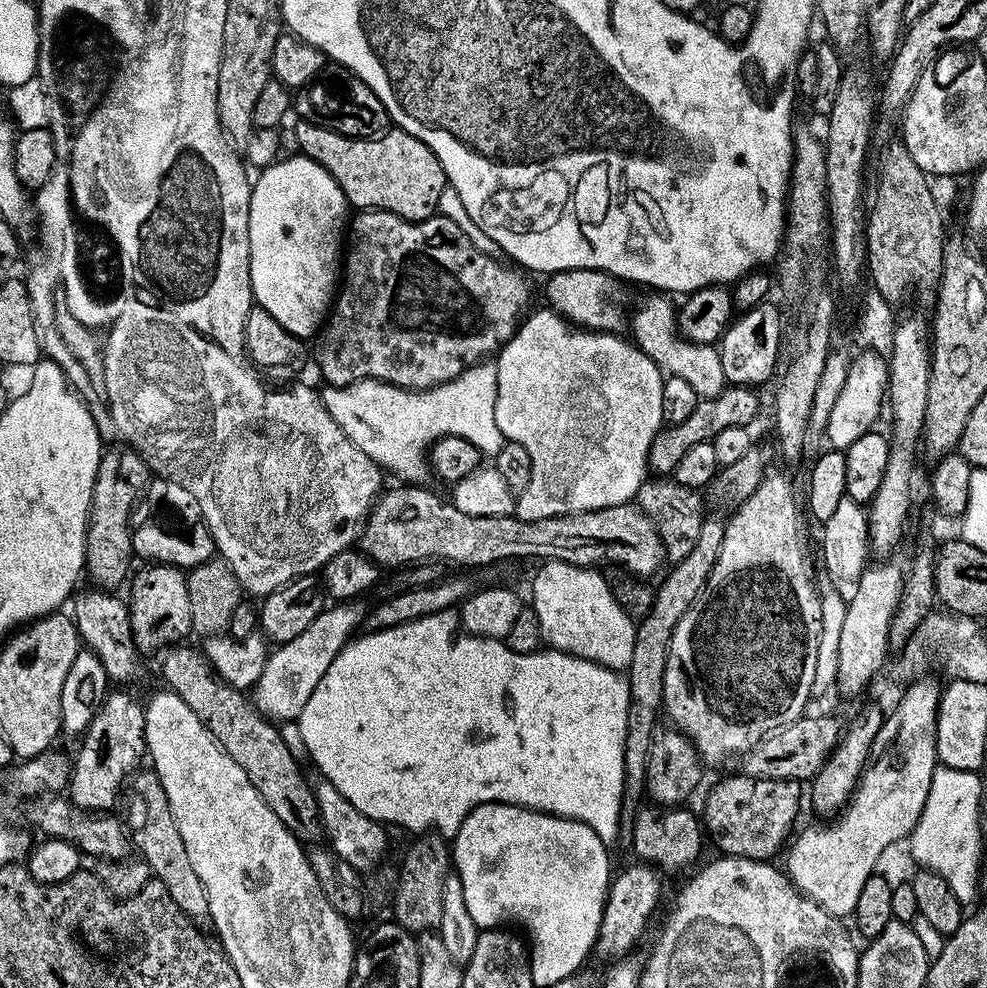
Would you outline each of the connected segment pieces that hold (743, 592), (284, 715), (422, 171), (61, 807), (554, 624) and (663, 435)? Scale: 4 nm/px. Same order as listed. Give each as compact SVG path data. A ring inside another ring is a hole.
M773 474L766 475L758 488L754 490L754 494L752 494L750 498L746 498L746 500L742 502L740 506L731 513L731 515L727 517L725 537L722 540L722 546L721 550L718 552L717 561L714 562L713 569L710 570L708 581L705 583L705 586L701 590L697 599L693 602L689 609L682 614L681 620L673 629L673 637L670 638L668 657L666 658L663 711L666 713L666 716L668 712L669 718L673 720L669 721L671 721L671 723L674 725L676 731L681 732L684 737L687 738L692 745L694 745L696 748L696 753L700 755L701 761L703 761L705 765L720 764L723 762L723 760L730 759L731 756L737 755L736 757L739 757L741 754L749 752L749 750L752 749L755 744L760 743L760 741L763 740L769 732L775 732L777 728L783 728L786 724L793 724L794 721L805 715L807 708L804 707L806 707L808 702L813 699L811 694L811 686L813 685L814 670L815 666L817 665L818 642L822 635L822 622L820 621L822 618L822 606L820 605L819 591L817 591L814 586L812 589L812 564L810 561L808 561L808 552L806 549L804 549L804 536L802 533L800 533L800 531L802 531L804 528L803 522L800 521L800 508L802 512L801 501L800 504L798 501L796 501L796 492L794 489L792 489L792 484L787 480L786 477L773 476Z
M336 602L325 607L298 638L290 638L290 642L269 651L266 666L254 686L254 705L261 715L272 722L295 721L300 717L306 702L310 702L310 694L314 694L314 686L318 686L322 674L330 670L330 662L334 662L344 645L353 639L355 628L363 625L366 608L358 603Z
M300 120L297 125L297 149L326 169L353 209L393 212L404 220L429 220L437 215L448 179L430 146L409 132L393 127L375 138L357 138L326 130L308 120Z
M60 794L29 799L26 806L26 820L40 828L44 836L65 840L74 844L83 855L96 856L98 860L127 859L132 852L131 839L125 823L112 816L78 808L71 799Z
M549 560L541 563L532 580L532 601L530 607L538 616L543 643L549 649L565 652L583 660L589 660L603 668L627 669L633 657L637 621L622 610L622 606L614 598L608 581L599 571L590 568L579 568L561 560Z
M728 386L720 396L702 398L698 406L694 406L694 414L686 418L684 422L669 424L661 427L660 433L654 438L654 442L648 451L648 467L656 474L670 474L674 466L678 466L678 458L690 450L690 446L698 446L698 442L715 440L722 430L727 428L743 428L751 425L756 411L760 408L760 400L755 396L753 389L748 386Z

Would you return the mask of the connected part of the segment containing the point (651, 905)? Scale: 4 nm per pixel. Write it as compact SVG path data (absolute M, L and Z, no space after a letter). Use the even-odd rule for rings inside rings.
M634 862L609 883L608 897L604 901L602 922L596 935L592 954L605 964L612 964L629 955L646 930L648 918L658 906L662 894L661 875L643 862Z

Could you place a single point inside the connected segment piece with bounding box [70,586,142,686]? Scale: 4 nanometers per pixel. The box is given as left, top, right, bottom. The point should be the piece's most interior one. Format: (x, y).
(102, 619)

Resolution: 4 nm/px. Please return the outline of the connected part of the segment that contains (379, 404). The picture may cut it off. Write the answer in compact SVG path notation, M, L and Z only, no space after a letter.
M492 362L474 364L453 380L433 388L417 390L400 388L385 380L360 380L324 390L322 399L326 410L354 445L381 469L401 476L404 482L420 482L424 475L429 475L426 453L444 436L468 439L479 445L480 453L488 458L495 458L506 442L502 430L498 430L498 422L494 422L496 366Z

